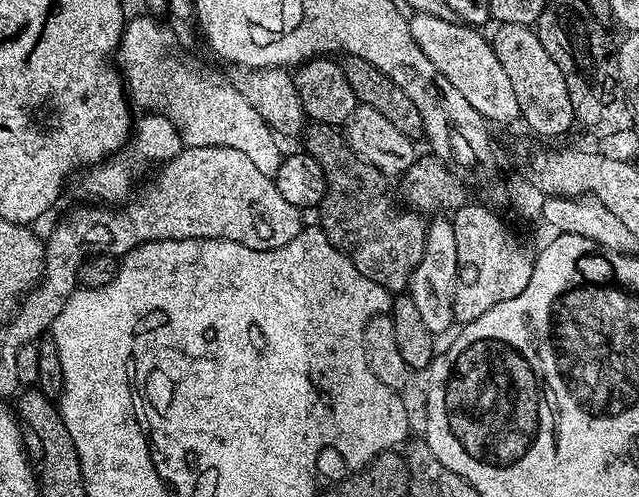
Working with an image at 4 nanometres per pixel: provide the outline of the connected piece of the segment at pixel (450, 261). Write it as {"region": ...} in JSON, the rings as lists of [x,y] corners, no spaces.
{"region":[[[430,219],[426,228],[426,244],[423,253],[410,273],[408,293],[412,301],[416,301],[416,309],[420,309],[420,318],[428,325],[431,336],[438,337],[449,327],[455,326],[454,321],[454,282],[458,276],[456,265],[456,233],[453,222],[446,219]]]}

